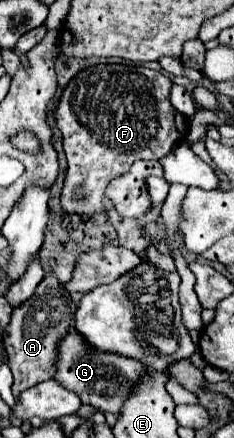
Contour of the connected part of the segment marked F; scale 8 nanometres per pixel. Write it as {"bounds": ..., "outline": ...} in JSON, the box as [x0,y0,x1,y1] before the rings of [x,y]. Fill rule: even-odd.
{"bounds":[55,65,189,213],"outline":[[[95,65],[77,73],[61,95],[55,109],[67,155],[67,175],[61,193],[65,213],[111,211],[113,201],[105,195],[109,183],[125,175],[137,159],[161,159],[189,131],[189,117],[169,103],[171,81],[141,65]],[[81,185],[87,193],[83,203],[71,201],[73,189]]]}

